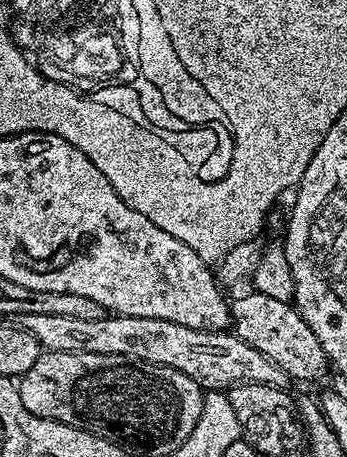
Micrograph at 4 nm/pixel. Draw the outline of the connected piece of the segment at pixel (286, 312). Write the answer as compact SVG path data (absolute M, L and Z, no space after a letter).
M251 290L230 303L230 322L233 334L239 335L252 349L260 349L264 357L276 361L291 380L318 379L328 371L328 360L320 337L312 333L308 321L298 312L293 302L276 301L276 297L264 297L264 293Z

